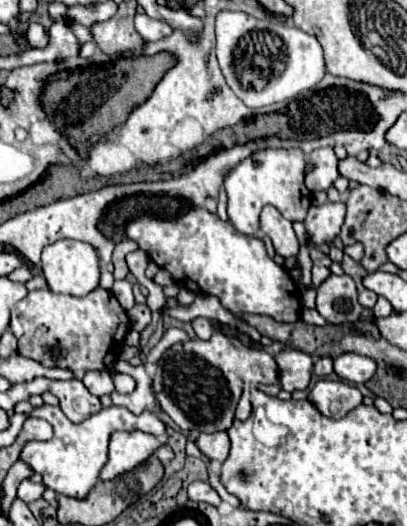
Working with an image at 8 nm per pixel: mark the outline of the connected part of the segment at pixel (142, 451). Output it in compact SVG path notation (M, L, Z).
M114 432L110 438L110 456L100 472L100 478L112 480L122 472L134 470L136 466L144 464L160 446L162 444L158 438L146 432Z

